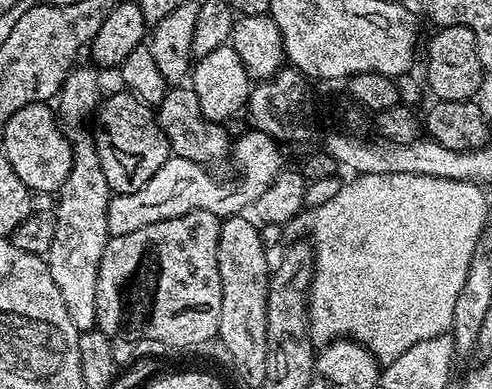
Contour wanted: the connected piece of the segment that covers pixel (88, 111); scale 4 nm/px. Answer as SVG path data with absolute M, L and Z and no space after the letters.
M91 65L69 70L64 85L60 87L58 114L65 127L71 128L72 171L66 176L63 186L58 191L58 201L54 211L56 227L54 240L46 255L48 271L54 276L54 284L58 284L58 292L62 292L62 304L66 304L66 312L70 312L70 320L74 320L77 330L87 331L96 326L96 309L98 308L98 268L102 260L102 252L109 240L107 230L107 208L110 191L106 184L106 172L102 172L102 160L98 160L96 140L80 125L97 113L102 101L100 94L100 78Z

